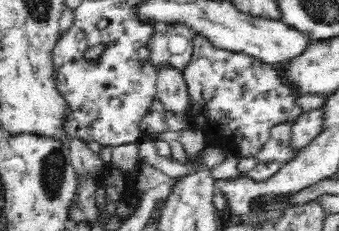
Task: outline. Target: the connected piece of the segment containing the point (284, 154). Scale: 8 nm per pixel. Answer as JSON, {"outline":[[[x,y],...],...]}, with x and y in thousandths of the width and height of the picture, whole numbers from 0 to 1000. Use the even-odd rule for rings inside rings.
{"outline":[[[841,528],[799,554],[794,610],[758,658],[752,680],[758,706],[826,701],[838,710],[867,693],[867,658],[855,641],[861,532]]]}

